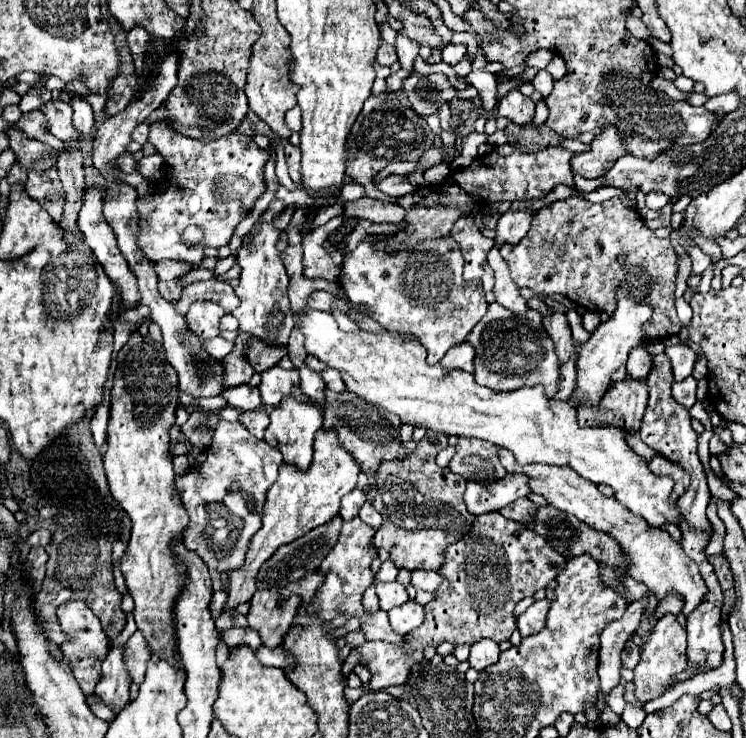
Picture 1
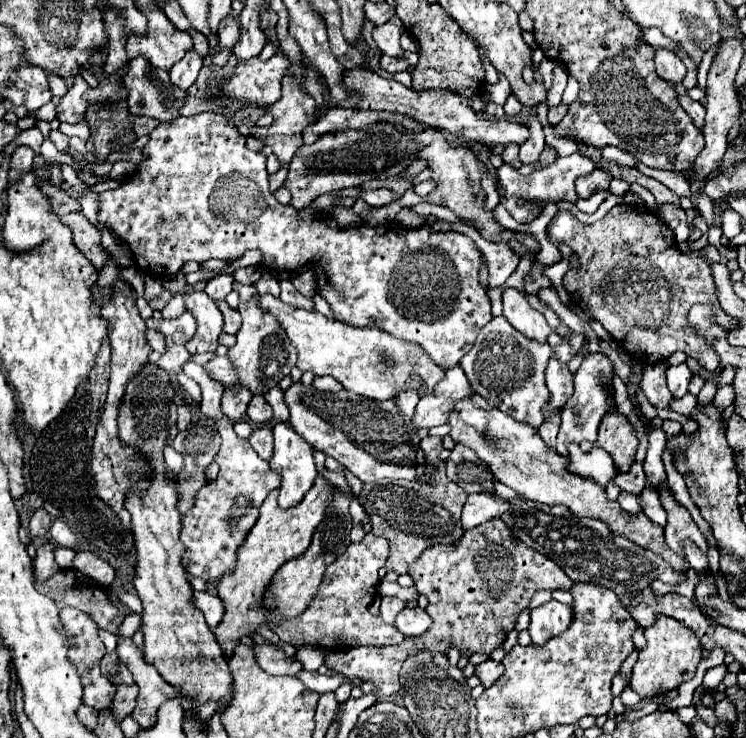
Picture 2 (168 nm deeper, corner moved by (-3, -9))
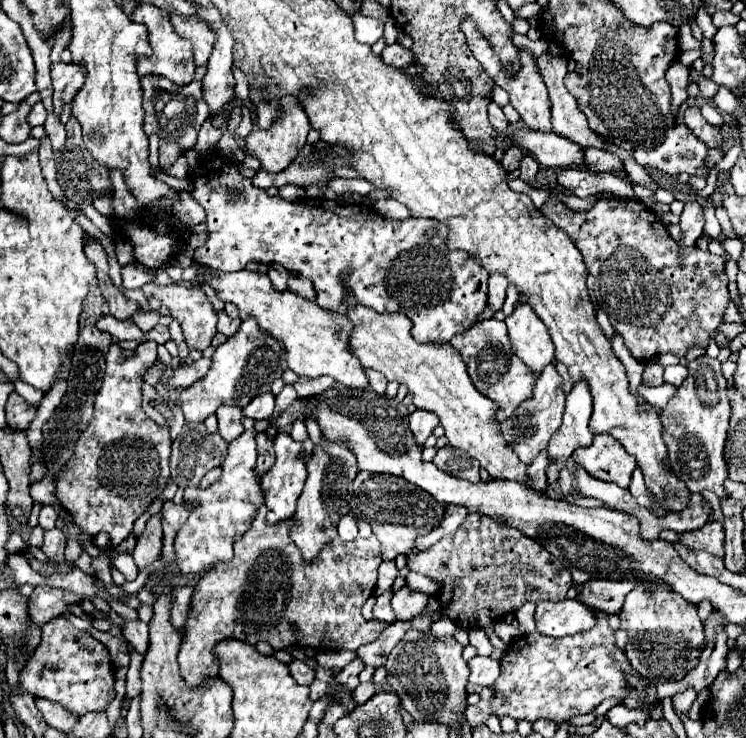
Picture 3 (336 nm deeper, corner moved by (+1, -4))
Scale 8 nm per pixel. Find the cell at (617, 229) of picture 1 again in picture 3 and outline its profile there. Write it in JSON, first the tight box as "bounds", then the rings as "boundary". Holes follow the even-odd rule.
{"bounds":[569,198,729,362],"boundary":[[[607,198],[607,200],[597,200],[595,206],[589,210],[589,212],[583,212],[583,214],[575,214],[575,222],[569,224],[569,238],[573,240],[573,244],[577,246],[577,250],[583,254],[583,260],[585,260],[585,266],[587,266],[587,272],[595,278],[595,286],[601,286],[597,288],[599,294],[595,294],[599,306],[603,308],[603,312],[607,312],[609,316],[609,322],[613,324],[613,330],[615,334],[619,334],[623,340],[625,340],[625,346],[629,348],[631,356],[639,362],[651,362],[653,358],[657,358],[659,354],[665,354],[665,352],[671,352],[679,358],[683,358],[695,344],[697,346],[703,346],[707,348],[707,342],[709,342],[709,334],[713,330],[717,330],[721,324],[723,324],[723,316],[725,316],[725,310],[729,306],[729,292],[727,292],[727,276],[725,276],[725,258],[723,256],[715,256],[707,250],[701,250],[697,246],[679,246],[667,232],[667,228],[663,226],[663,222],[659,220],[659,216],[649,208],[645,206],[641,200],[627,200],[627,198]]]}

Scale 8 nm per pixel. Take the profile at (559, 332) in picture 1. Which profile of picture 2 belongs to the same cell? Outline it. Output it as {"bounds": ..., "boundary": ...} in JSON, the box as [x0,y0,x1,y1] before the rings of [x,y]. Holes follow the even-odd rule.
{"bounds":[545,355,573,415],"boundary":[[[551,355],[547,371],[547,387],[551,391],[549,403],[545,403],[545,415],[551,415],[553,411],[561,411],[567,403],[567,399],[573,395],[573,373],[567,369],[565,363],[559,363],[555,355]]]}

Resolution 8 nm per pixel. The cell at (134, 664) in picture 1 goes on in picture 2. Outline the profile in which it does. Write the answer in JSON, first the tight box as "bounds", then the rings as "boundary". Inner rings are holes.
{"bounds":[111,685,137,721],"boundary":[[[117,685],[117,693],[111,705],[113,715],[117,715],[117,719],[123,721],[127,715],[131,715],[135,699],[137,699],[137,685]]]}

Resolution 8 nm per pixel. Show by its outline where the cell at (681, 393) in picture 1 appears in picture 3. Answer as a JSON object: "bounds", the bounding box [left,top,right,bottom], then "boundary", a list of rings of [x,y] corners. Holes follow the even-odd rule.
{"bounds":[639,384,675,410],"boundary":[[[661,384],[661,386],[655,386],[655,388],[651,388],[651,386],[639,386],[639,394],[651,404],[651,406],[655,406],[655,408],[659,408],[659,410],[663,410],[665,406],[667,406],[667,402],[673,398],[673,394],[675,394],[675,386],[669,386],[669,384]]]}

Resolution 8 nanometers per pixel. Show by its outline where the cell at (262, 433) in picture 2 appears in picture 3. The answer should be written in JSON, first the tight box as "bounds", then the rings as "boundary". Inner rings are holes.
{"bounds":[255,432,273,476],"boundary":[[[259,432],[255,436],[257,442],[257,476],[263,476],[265,470],[273,464],[273,442],[269,440],[267,432]]]}

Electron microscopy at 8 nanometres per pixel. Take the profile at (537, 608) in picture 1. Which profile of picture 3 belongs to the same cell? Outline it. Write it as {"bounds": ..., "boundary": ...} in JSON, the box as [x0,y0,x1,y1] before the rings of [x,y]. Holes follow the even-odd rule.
{"bounds":[535,600,593,636],"boundary":[[[561,600],[537,602],[535,610],[537,632],[543,636],[567,636],[593,626],[593,608],[581,604],[579,600]]]}

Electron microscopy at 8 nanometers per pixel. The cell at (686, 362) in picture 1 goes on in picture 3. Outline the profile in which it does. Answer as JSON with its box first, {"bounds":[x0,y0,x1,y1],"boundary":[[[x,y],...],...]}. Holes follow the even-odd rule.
{"bounds":[665,364,689,386],"boundary":[[[677,364],[677,366],[667,366],[667,368],[665,368],[665,382],[667,382],[667,384],[673,384],[673,386],[681,386],[681,384],[685,382],[687,374],[689,374],[689,370],[687,370],[685,366],[681,366],[681,364]]]}

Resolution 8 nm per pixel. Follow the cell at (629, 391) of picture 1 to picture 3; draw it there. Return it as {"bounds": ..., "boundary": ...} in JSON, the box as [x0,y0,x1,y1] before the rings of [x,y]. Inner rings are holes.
{"bounds":[571,434,637,488],"boundary":[[[595,434],[593,444],[577,448],[571,458],[595,478],[615,482],[625,488],[629,486],[631,472],[637,466],[635,458],[609,434]]]}

